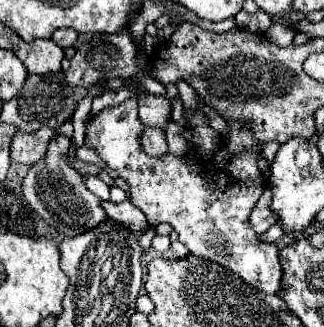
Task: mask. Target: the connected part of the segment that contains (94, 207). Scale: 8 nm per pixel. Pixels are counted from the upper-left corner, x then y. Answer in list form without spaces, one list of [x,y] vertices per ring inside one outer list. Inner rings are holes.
[[[66,135],[52,137],[48,141],[44,157],[28,169],[26,179],[22,183],[22,191],[28,205],[40,217],[44,217],[44,221],[48,221],[58,233],[74,237],[96,227],[100,221],[106,219],[106,213],[100,205],[100,199],[86,189],[80,173],[74,167],[70,167],[66,157],[68,149],[70,149],[70,139]]]

